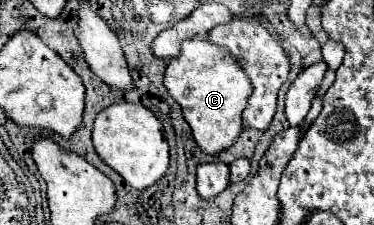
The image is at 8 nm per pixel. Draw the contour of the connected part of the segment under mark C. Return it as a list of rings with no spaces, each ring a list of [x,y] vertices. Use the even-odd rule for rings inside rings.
[[[208,40],[184,42],[180,52],[166,64],[164,86],[180,104],[192,138],[202,152],[218,154],[236,142],[242,132],[242,110],[252,94],[252,84],[228,50],[220,50],[220,46],[212,46]]]

